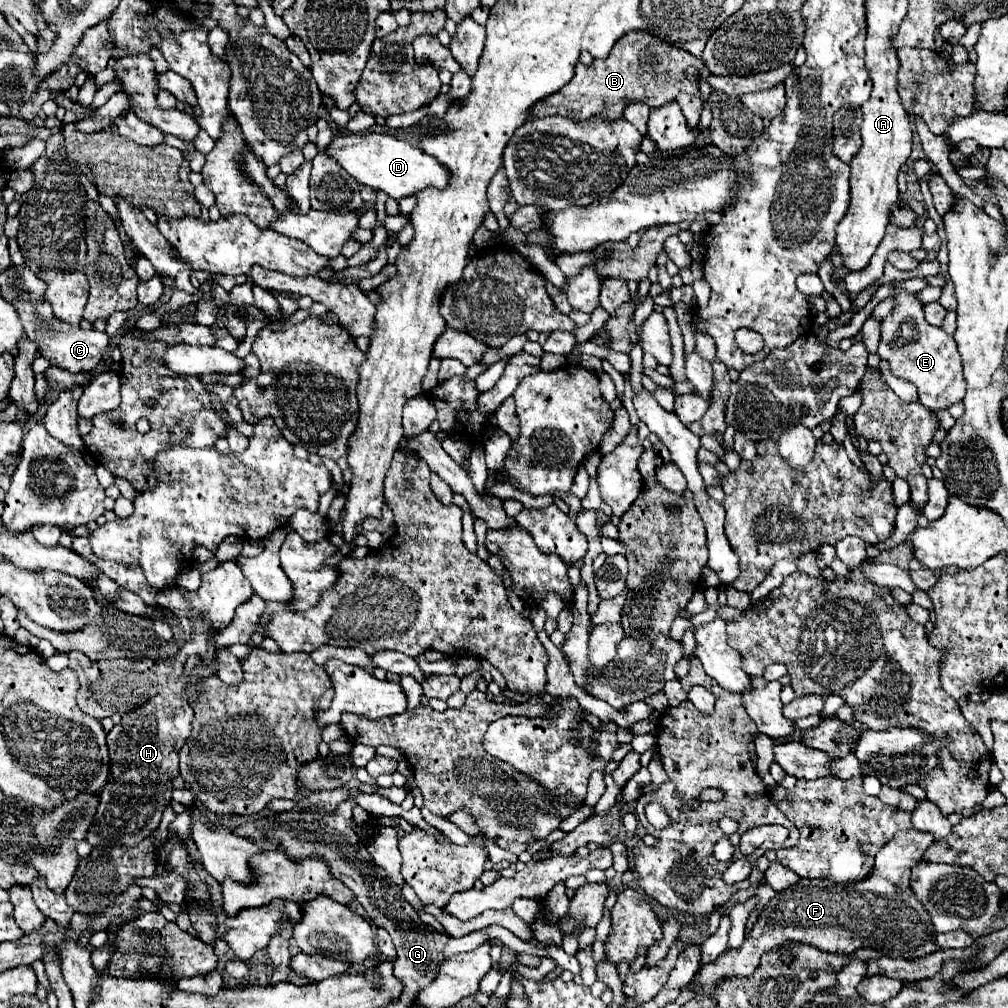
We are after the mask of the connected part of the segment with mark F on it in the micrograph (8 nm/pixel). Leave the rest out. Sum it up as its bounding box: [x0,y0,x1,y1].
[696,830,938,996]

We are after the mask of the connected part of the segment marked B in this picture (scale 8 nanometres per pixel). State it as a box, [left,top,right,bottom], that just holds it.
[532,32,702,120]

